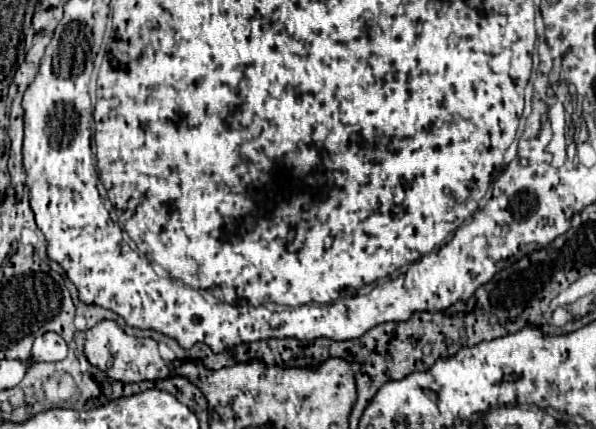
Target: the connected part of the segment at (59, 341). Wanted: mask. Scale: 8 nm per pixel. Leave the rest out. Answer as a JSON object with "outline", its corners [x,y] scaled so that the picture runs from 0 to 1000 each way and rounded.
{"outline":[[[81,774],[60,788],[54,821],[57,821],[57,834],[67,844],[97,844],[111,834],[114,807],[104,783]]]}

